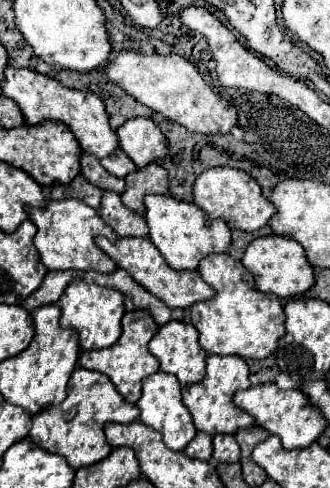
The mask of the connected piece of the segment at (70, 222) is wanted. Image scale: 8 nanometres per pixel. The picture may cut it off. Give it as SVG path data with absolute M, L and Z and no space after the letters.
M49 199L45 207L27 207L27 213L29 213L29 219L37 225L35 247L41 255L41 263L49 271L95 269L101 273L113 273L117 269L117 265L93 241L95 235L105 235L109 241L117 239L115 231L99 217L99 213L93 207L87 207L79 199L61 199L61 201Z

